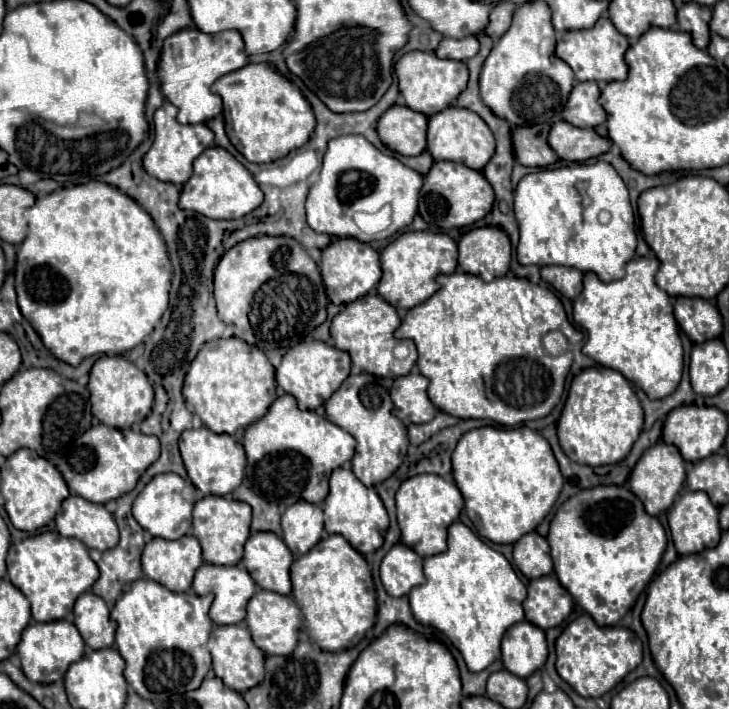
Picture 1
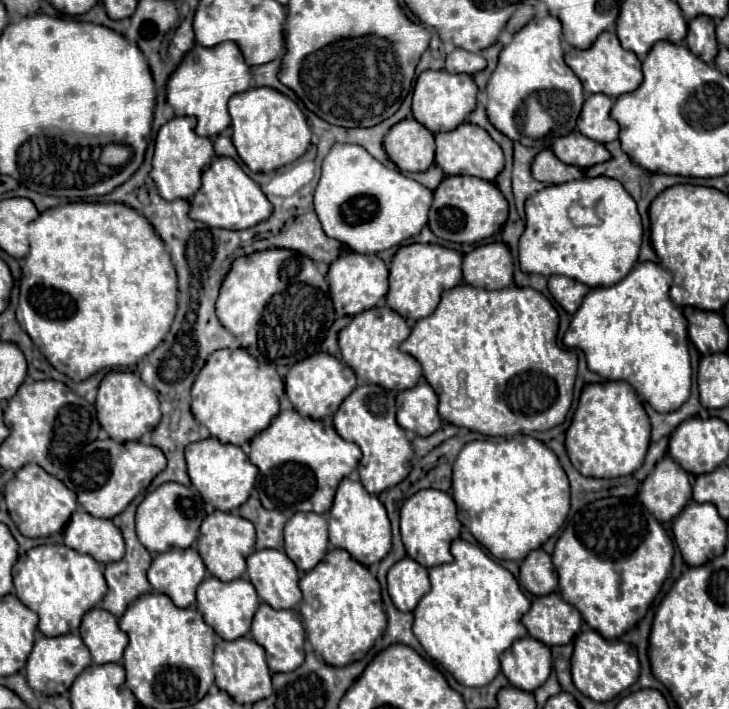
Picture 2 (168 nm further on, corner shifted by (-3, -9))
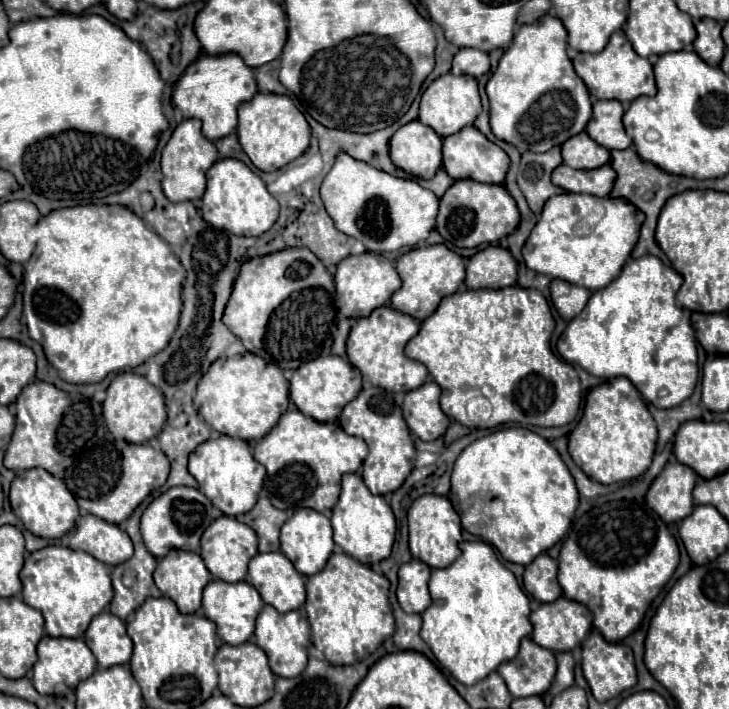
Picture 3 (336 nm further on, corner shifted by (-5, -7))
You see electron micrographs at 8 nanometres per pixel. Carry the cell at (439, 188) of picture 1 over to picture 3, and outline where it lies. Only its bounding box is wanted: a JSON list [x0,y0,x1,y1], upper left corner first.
[437,180,519,248]

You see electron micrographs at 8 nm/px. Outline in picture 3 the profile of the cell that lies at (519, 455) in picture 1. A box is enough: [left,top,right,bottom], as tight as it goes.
[449,426,579,566]

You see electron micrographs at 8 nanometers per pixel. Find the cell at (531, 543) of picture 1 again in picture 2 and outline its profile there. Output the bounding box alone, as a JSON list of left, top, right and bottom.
[519,550,557,594]

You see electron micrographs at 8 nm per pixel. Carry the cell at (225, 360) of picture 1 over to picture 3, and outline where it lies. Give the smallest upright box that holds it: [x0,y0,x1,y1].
[193,352,289,440]

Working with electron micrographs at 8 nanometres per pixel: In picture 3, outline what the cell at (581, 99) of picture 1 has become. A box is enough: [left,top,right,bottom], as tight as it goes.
[587,100,633,150]

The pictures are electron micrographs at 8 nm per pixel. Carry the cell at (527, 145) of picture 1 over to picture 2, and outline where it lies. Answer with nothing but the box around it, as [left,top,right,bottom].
[533,148,583,184]

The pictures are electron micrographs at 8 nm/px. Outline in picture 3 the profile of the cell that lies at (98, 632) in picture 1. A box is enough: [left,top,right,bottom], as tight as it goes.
[83,612,133,668]

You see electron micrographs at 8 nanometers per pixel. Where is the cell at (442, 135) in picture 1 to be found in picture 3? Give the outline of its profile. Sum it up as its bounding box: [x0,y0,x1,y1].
[443,126,509,184]

